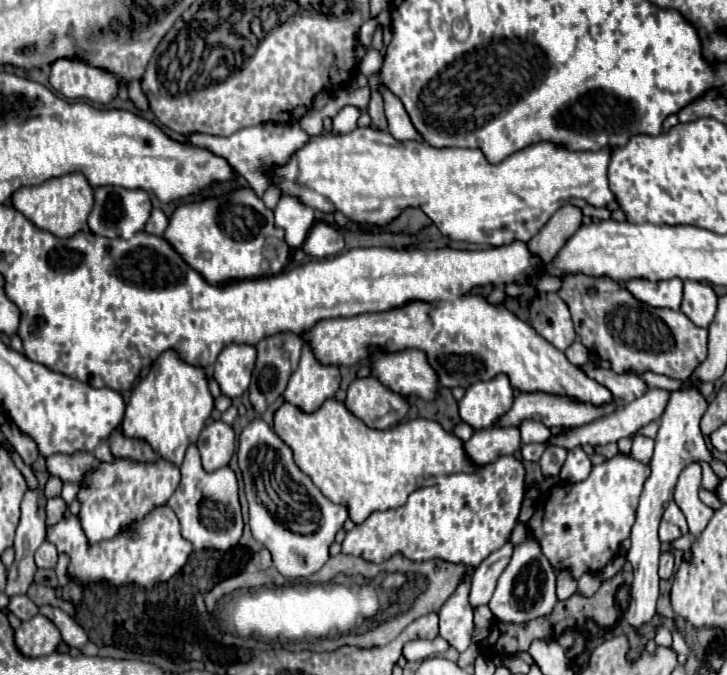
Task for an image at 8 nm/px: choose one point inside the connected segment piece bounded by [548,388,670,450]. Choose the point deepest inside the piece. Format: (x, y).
(627, 419)

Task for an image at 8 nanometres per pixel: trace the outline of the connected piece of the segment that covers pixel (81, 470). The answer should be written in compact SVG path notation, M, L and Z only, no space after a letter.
M76 452L72 456L62 456L62 454L54 454L50 458L46 458L48 464L48 472L52 476L58 476L62 482L82 482L86 478L86 472L98 468L100 460L94 458L94 454L88 452Z

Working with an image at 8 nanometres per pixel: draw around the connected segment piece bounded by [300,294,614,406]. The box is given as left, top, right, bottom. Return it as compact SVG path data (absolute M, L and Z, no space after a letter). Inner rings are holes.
M464 294L456 302L430 306L412 302L380 314L360 314L354 318L320 320L314 328L300 334L312 348L316 360L326 366L350 366L368 358L372 348L384 352L400 352L418 348L428 354L430 366L438 372L440 384L468 388L478 380L490 380L496 374L506 374L510 384L522 392L546 392L566 396L574 402L604 406L614 400L612 392L598 384L586 372L566 360L550 342L538 336L530 324L514 316L504 306L492 306L482 296ZM440 314L436 322L434 316Z

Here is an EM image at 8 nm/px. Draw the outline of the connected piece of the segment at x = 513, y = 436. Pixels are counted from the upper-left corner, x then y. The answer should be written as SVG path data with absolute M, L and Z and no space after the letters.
M514 426L476 430L464 448L474 464L486 466L500 456L514 454L520 448L520 430Z

